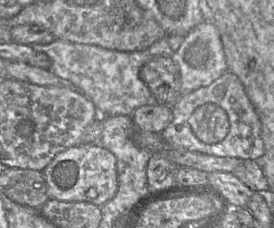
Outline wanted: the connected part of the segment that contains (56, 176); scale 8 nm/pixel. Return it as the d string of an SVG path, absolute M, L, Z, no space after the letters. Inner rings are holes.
M100 144L76 145L58 153L42 171L47 183L49 199L68 202L89 202L93 205L102 206L110 201L118 189L117 159L115 155ZM89 189L97 191L97 197L91 199L87 196Z

